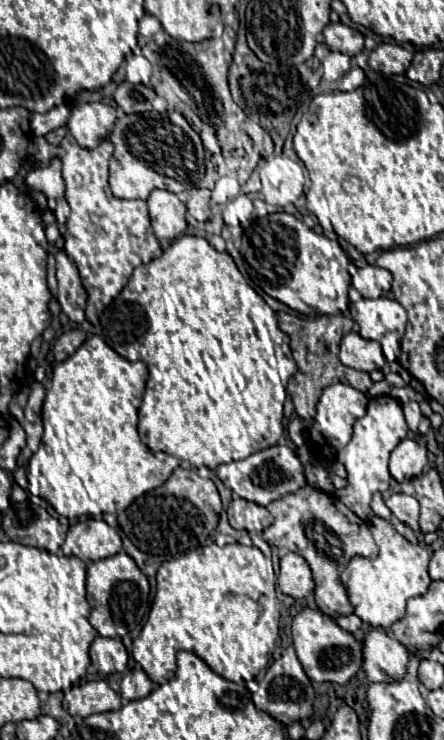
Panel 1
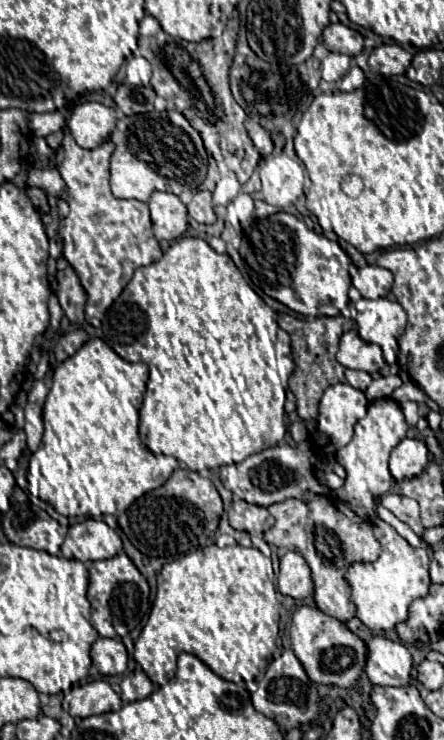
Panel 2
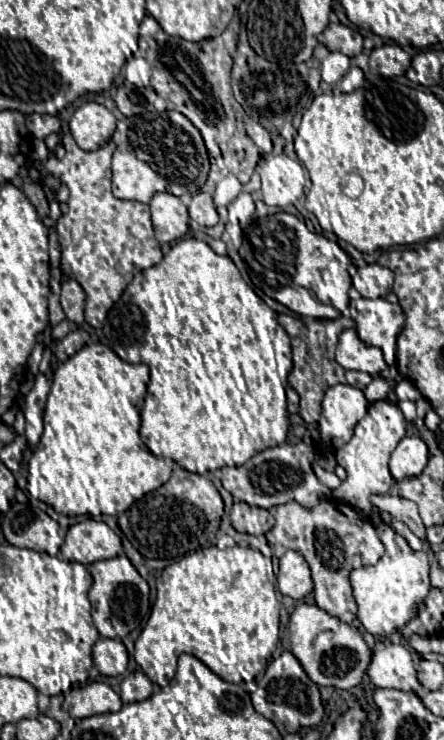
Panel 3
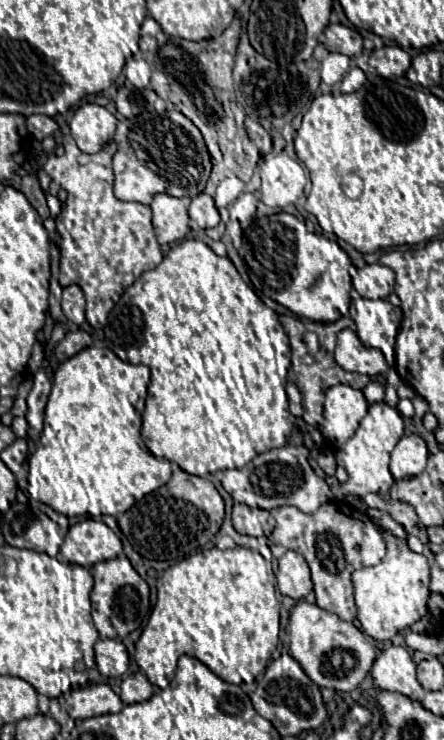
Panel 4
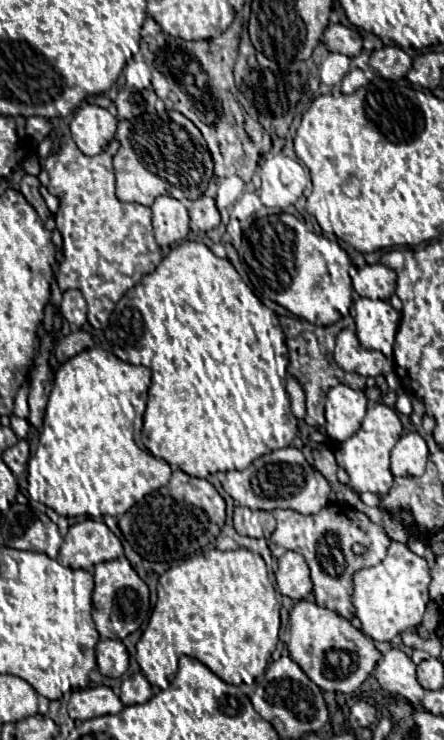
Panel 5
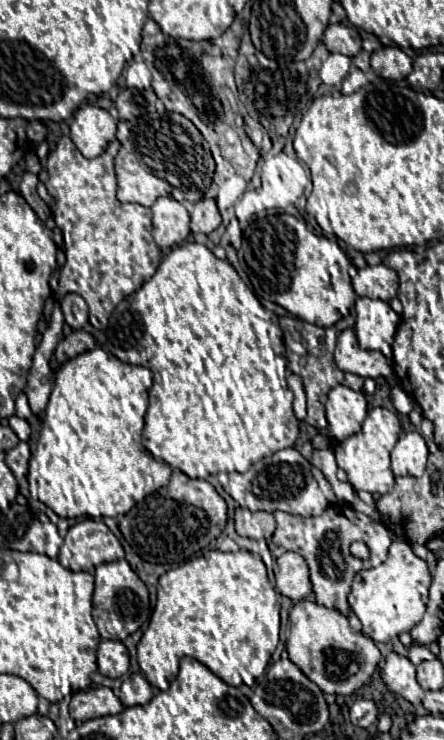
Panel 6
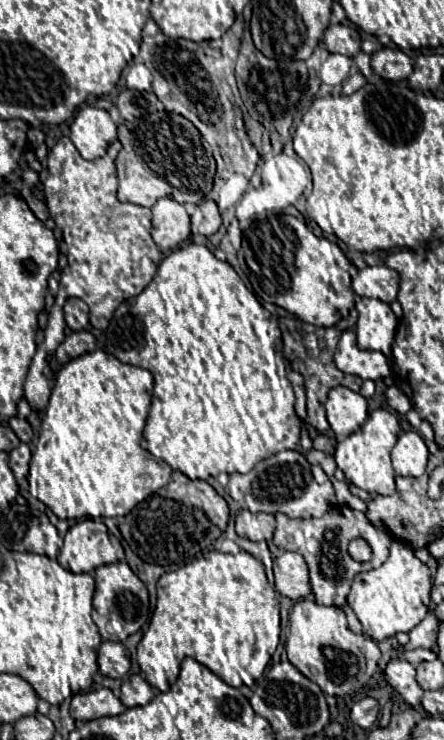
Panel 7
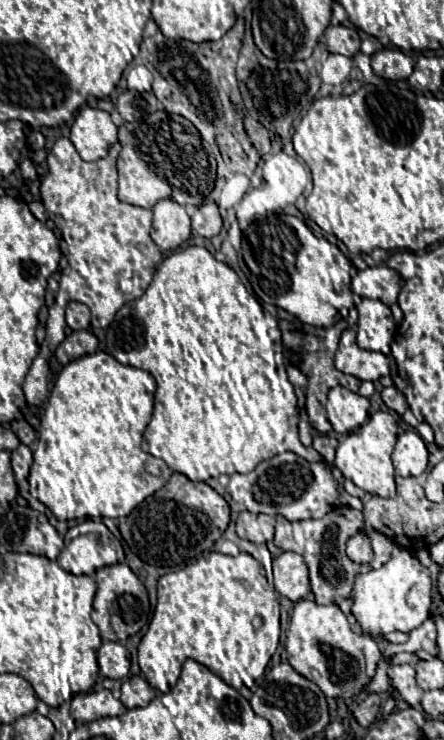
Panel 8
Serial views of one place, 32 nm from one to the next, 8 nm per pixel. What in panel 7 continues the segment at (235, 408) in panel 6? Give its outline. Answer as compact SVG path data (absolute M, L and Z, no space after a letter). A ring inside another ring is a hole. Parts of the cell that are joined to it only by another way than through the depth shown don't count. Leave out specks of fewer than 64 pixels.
M188 244L188 246L178 248L172 254L168 254L162 260L162 264L158 266L158 272L152 278L152 282L138 296L134 296L132 300L126 300L124 304L120 304L116 308L116 312L114 312L112 320L110 320L110 326L106 330L106 350L112 356L126 356L126 352L136 350L142 356L140 358L142 360L140 366L150 370L152 376L154 376L152 404L150 404L150 412L148 412L148 420L146 420L146 428L144 428L141 441L142 448L150 452L152 456L164 460L172 470L180 470L182 474L186 474L192 480L206 480L210 476L218 476L220 472L228 472L228 474L232 474L232 472L248 472L248 470L254 468L256 462L260 462L260 460L264 460L268 456L274 456L274 452L280 452L280 450L288 450L288 448L290 450L300 450L300 454L308 459L309 463L320 465L329 476L340 506L347 505L352 509L366 512L366 503L350 492L345 481L338 481L335 478L334 474L337 466L333 456L328 455L327 457L326 453L318 450L305 452L300 448L300 424L302 424L302 420L294 412L294 391L287 379L287 361L282 349L282 333L277 317L272 316L268 310L264 310L264 306L257 300L256 295L244 286L244 282L238 278L236 270L228 262L218 260L206 246L200 246L200 244Z

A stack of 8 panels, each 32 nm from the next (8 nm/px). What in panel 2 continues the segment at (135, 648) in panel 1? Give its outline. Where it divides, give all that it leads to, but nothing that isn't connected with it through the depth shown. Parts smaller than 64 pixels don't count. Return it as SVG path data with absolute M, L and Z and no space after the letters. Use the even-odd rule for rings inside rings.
M210 544L180 560L168 562L157 575L156 600L150 610L150 618L134 642L134 660L156 686L164 686L176 674L176 658L180 652L190 652L198 656L206 666L210 666L220 678L234 684L255 679L276 650L279 633L280 602L276 590L276 575L272 560L258 548L244 548L240 544L218 548Z

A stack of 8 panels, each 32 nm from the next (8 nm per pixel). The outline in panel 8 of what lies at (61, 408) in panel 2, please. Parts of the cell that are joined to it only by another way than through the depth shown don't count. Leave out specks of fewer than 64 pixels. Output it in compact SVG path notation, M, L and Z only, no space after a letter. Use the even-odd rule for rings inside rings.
M98 350L94 354L88 354L88 356L82 356L78 360L72 360L68 366L64 366L62 370L57 374L56 380L50 392L50 400L48 400L48 406L44 410L44 416L42 416L42 426L40 426L40 432L38 432L38 448L33 453L33 464L30 469L28 482L30 485L30 493L32 496L40 500L43 504L46 504L52 514L58 518L58 520L80 520L80 518L118 518L118 516L128 516L144 498L152 496L156 490L160 490L169 478L172 476L172 470L168 468L168 464L164 460L156 460L152 454L146 454L142 452L142 432L144 428L148 426L150 422L150 416L152 416L152 404L154 404L154 396L152 392L156 390L156 382L154 378L146 372L146 370L140 370L140 368L132 368L132 366L124 366L120 364L114 356Z

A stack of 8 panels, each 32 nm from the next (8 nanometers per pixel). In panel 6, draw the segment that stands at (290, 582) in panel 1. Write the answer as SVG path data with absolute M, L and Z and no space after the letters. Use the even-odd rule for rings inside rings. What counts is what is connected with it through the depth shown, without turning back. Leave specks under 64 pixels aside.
M284 552L276 562L275 588L278 588L278 592L292 598L294 602L306 598L312 592L306 560L296 552Z

